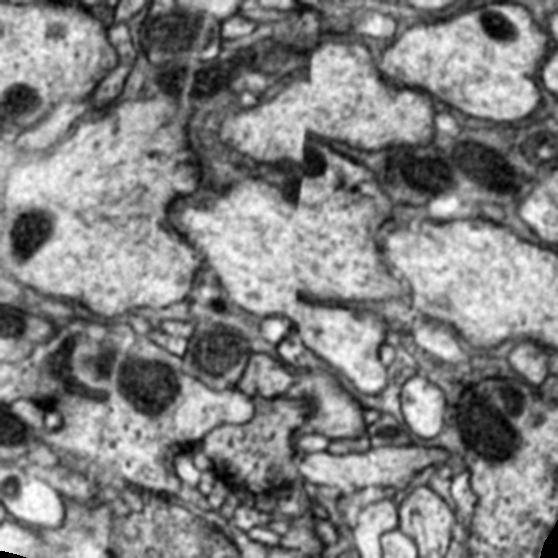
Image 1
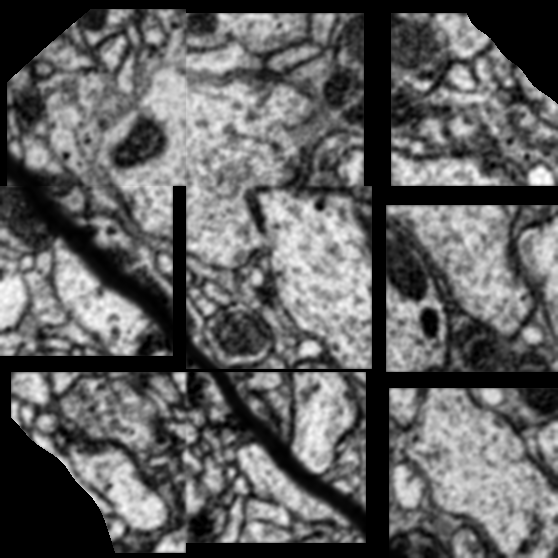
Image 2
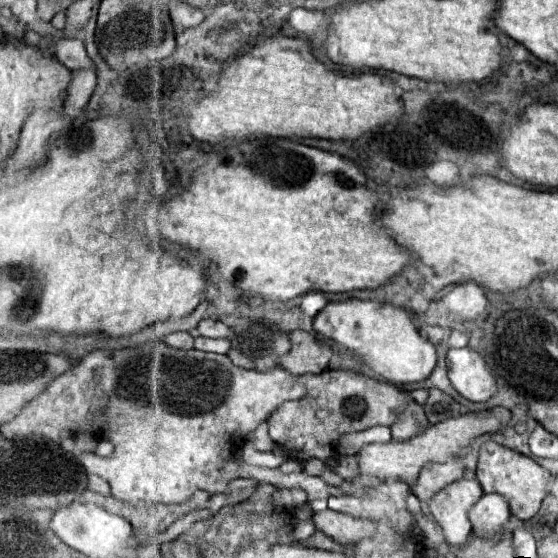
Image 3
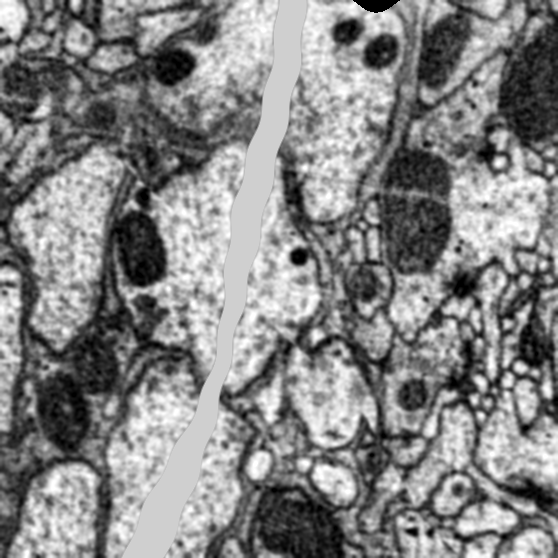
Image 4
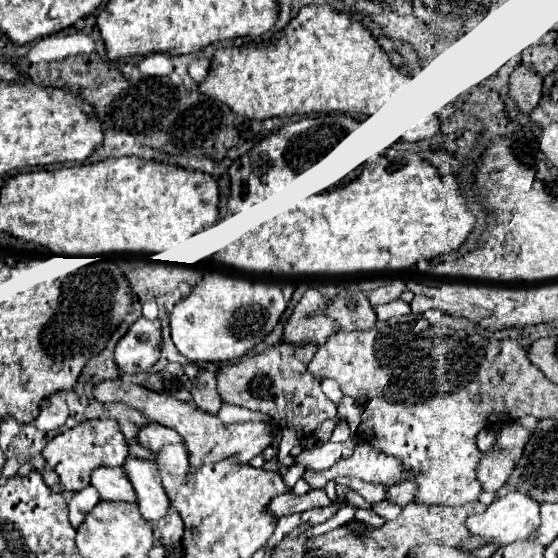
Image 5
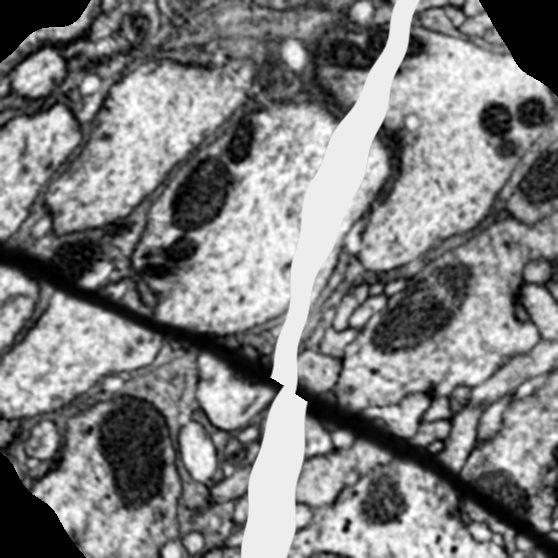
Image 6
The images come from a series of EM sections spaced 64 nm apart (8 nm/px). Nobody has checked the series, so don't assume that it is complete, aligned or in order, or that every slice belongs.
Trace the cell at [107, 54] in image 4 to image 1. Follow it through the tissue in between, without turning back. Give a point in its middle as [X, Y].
[109, 89]

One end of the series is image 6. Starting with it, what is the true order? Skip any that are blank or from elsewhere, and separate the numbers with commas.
6, 5, 4, 3, 2, 1

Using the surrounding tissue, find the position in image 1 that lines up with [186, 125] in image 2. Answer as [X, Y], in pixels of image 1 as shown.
[63, 186]

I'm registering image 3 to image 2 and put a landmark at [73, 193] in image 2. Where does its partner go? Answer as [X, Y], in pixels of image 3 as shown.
[54, 361]

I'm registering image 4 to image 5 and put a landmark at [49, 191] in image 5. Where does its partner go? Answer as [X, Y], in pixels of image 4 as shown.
[124, 515]

